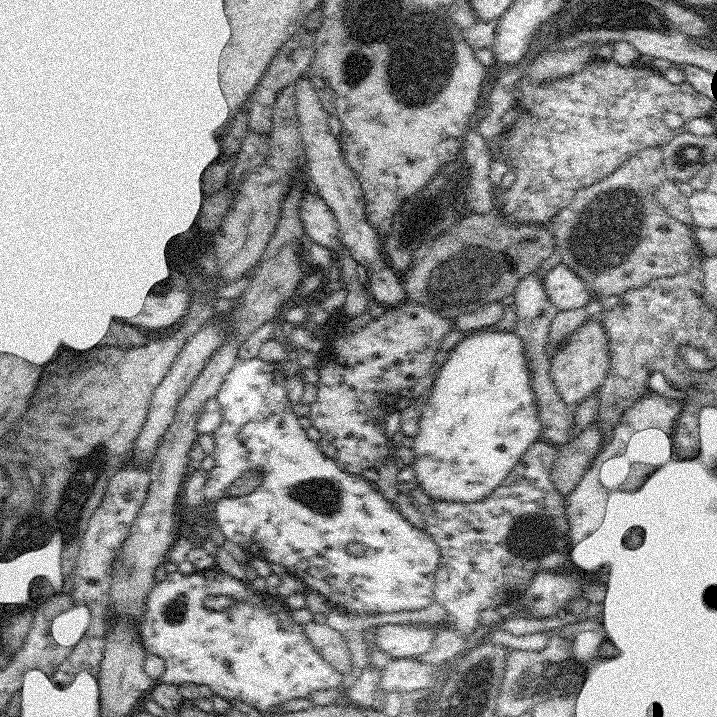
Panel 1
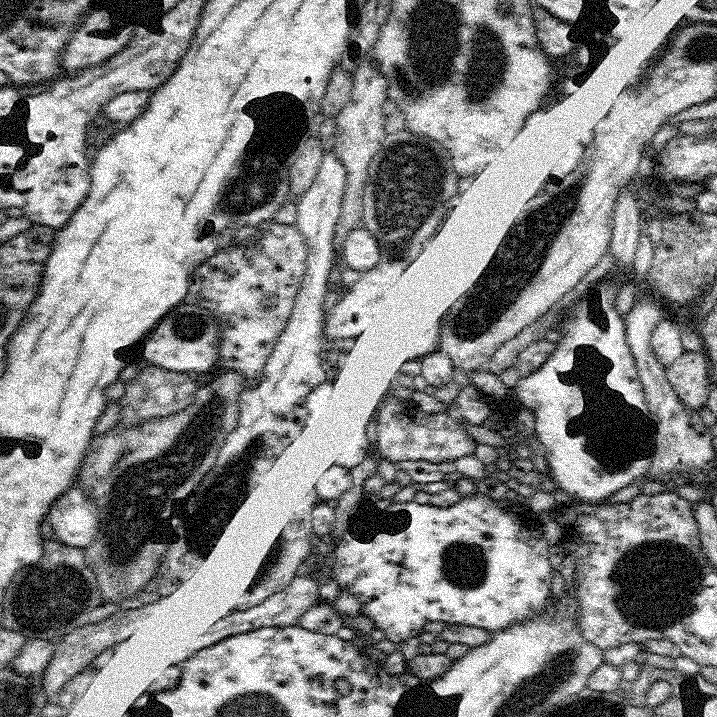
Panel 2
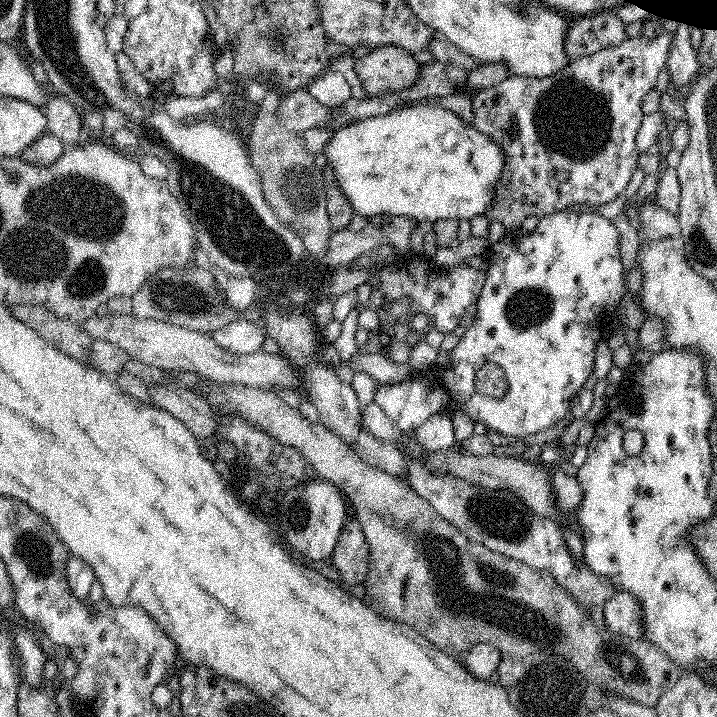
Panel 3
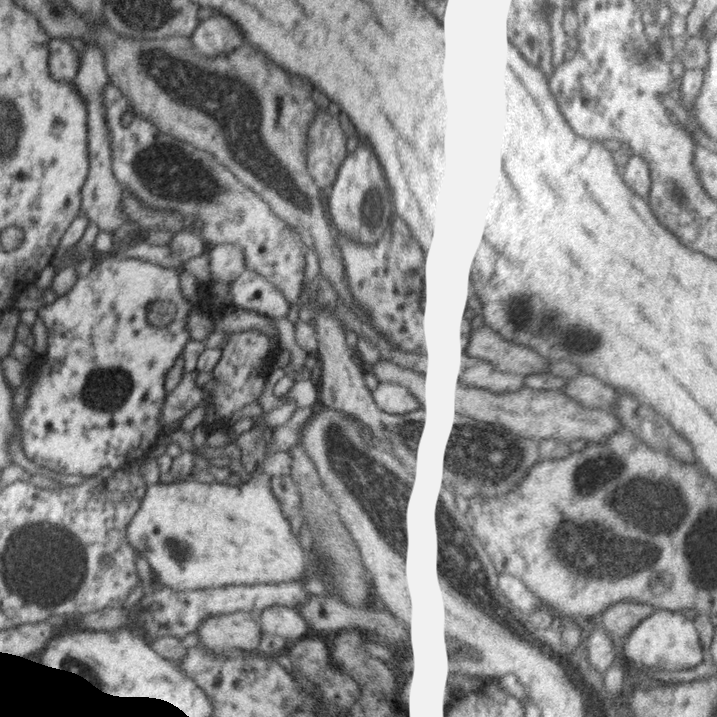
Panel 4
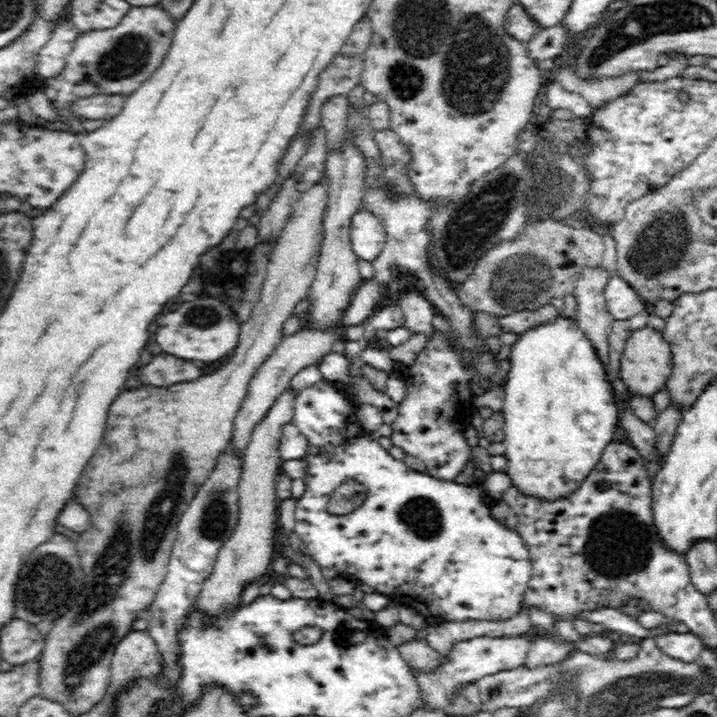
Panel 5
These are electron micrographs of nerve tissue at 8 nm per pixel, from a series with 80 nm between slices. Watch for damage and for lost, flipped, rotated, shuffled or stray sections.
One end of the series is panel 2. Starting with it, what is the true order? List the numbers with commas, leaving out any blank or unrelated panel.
2, 4, 3, 5, 1

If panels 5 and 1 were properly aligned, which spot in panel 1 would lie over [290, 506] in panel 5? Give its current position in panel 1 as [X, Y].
[202, 481]

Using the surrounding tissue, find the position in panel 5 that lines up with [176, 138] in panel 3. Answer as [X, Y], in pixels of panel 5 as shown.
[557, 152]

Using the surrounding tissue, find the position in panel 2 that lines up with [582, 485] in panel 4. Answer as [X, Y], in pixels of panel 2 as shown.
[421, 95]

